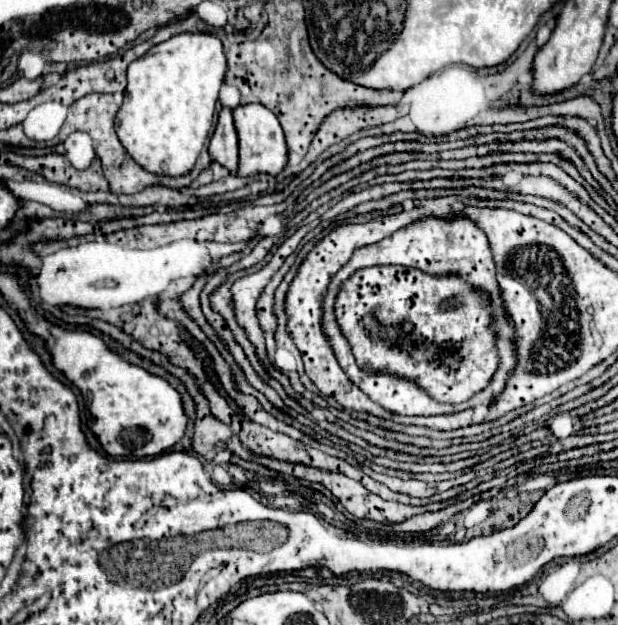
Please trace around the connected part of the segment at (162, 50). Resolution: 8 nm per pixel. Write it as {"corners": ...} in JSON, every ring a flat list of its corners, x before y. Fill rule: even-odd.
{"corners":[[179,33,129,65,125,101,117,113,115,129,127,153,143,169,171,177,193,169,213,125,225,69,223,43,211,33]]}

